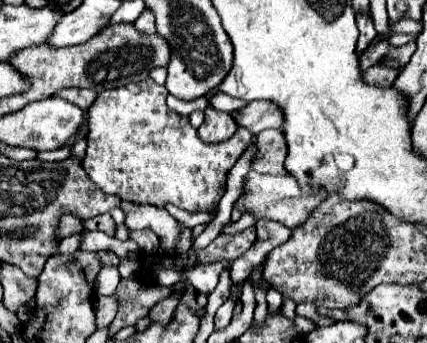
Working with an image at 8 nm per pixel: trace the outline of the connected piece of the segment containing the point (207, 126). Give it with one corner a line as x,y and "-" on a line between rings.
208,105
204,113
206,113
206,119
200,125
200,129
198,129
202,141
218,143
218,141
230,139
234,135
238,125
236,125
236,121
232,121
232,117
228,113
216,111
212,105

